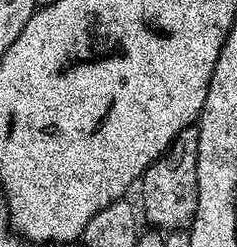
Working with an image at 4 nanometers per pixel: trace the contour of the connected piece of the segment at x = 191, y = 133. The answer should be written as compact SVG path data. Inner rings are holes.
M192 126L181 130L181 134L177 134L175 141L144 170L141 181L141 188L143 187L141 212L145 220L147 215L147 220L151 223L148 225L159 230L183 230L195 219L199 193L197 186L198 137L198 127Z

